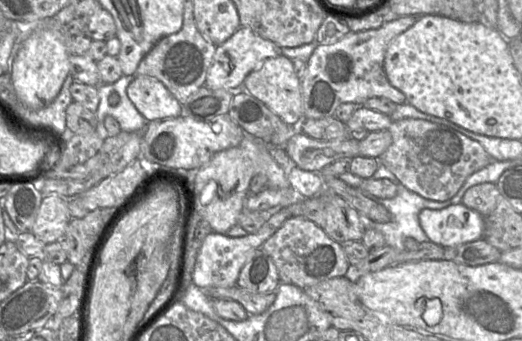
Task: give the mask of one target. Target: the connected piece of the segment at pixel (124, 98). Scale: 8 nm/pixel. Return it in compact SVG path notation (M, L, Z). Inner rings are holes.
M123 75L115 83L101 83L98 86L100 102L96 111L98 119L96 132L103 140L108 137L108 131L104 125L104 119L107 116L117 119L121 130L125 132L143 132L147 125L146 119L137 110L127 94L127 88L132 78L133 76ZM113 92L117 92L120 96L120 101L115 106L109 103L109 96Z

